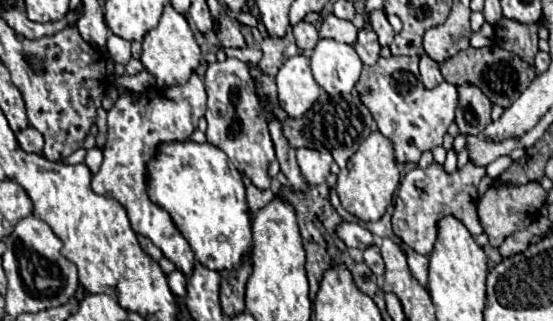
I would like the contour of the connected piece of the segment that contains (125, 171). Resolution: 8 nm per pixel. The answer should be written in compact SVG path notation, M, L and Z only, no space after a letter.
M193 73L191 79L179 87L153 89L147 93L123 93L107 113L107 143L103 147L103 163L91 181L93 191L103 197L117 199L125 207L133 231L149 237L153 245L157 245L163 255L177 267L177 271L187 277L193 271L195 253L173 225L169 213L149 199L145 189L145 163L153 157L159 143L187 141L189 135L197 129L197 121L205 115L205 103L205 85L197 73Z

